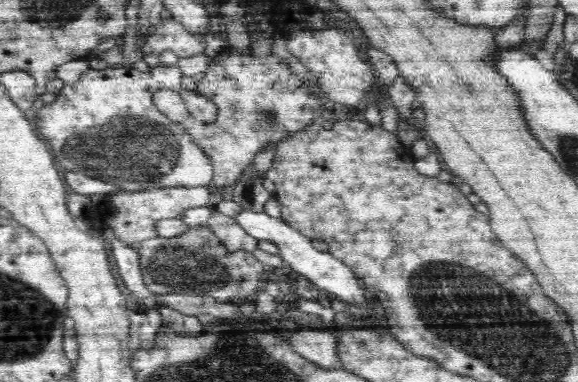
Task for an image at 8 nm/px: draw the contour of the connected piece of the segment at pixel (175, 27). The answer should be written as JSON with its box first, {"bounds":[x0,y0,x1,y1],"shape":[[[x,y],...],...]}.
{"bounds":[140,17,204,59],"shape":[[[172,17],[154,25],[153,33],[144,39],[140,51],[143,57],[160,56],[163,51],[173,51],[177,57],[183,59],[183,57],[204,53],[204,41],[204,33],[190,33],[184,25]]]}

